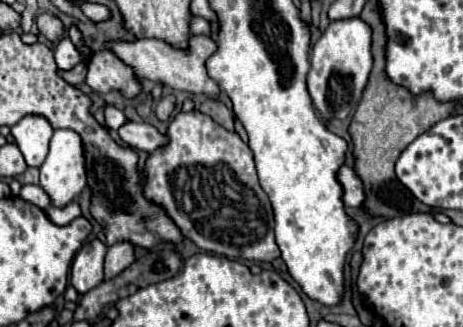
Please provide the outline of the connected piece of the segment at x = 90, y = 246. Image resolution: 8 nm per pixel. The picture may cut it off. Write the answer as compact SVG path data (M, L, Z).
M91 240L81 246L73 258L71 284L79 294L95 288L103 280L103 260L107 246L101 240Z

